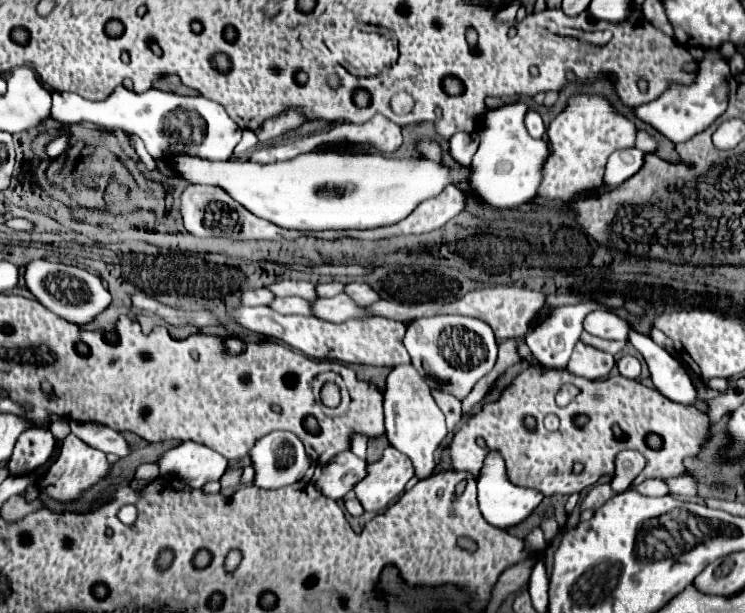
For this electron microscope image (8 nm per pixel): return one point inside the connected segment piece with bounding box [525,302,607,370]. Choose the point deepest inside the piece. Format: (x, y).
(551, 341)

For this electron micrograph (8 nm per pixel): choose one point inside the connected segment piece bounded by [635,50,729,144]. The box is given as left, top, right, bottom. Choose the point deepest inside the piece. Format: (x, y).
(682, 111)

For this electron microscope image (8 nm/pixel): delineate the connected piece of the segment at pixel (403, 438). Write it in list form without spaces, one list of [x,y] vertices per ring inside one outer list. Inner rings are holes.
[[[397,366],[387,376],[387,388],[385,388],[385,428],[387,428],[387,440],[393,448],[407,454],[415,466],[415,476],[427,478],[433,474],[435,462],[433,452],[447,436],[445,428],[445,416],[441,408],[437,406],[435,398],[431,396],[431,388],[423,382],[423,378],[417,374],[417,370],[409,366]]]

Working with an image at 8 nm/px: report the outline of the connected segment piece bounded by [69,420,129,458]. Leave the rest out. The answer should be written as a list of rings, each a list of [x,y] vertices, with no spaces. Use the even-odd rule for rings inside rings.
[[[71,420],[69,426],[77,438],[81,438],[85,444],[89,444],[105,454],[113,452],[119,458],[125,458],[129,452],[125,438],[109,426],[103,426],[99,422],[75,422],[75,420]]]

